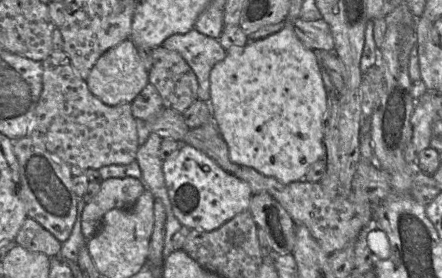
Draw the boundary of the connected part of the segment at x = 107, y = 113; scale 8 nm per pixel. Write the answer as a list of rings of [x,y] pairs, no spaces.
[[[52,51],[42,66],[43,87],[30,137],[67,165],[73,177],[85,174],[89,169],[98,170],[113,164],[128,165],[135,161],[140,145],[131,103],[105,105],[91,93],[64,51]]]

